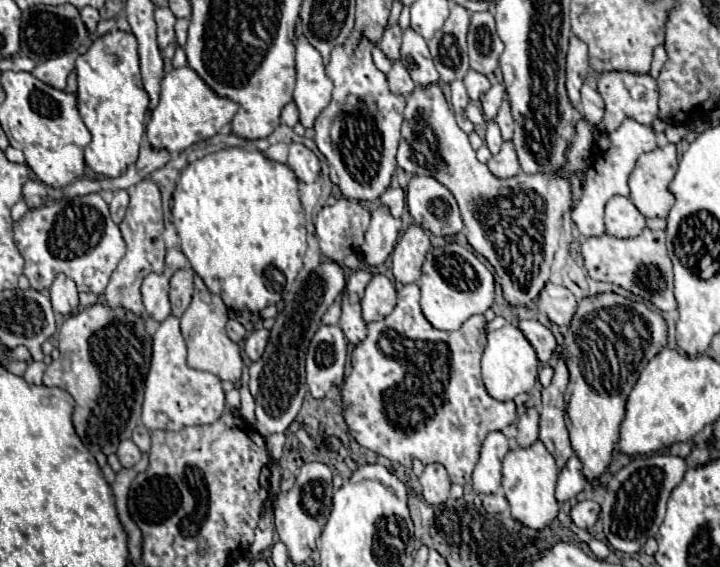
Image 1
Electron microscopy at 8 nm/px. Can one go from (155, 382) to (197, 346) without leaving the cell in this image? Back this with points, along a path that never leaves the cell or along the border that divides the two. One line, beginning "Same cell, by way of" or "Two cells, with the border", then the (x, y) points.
Two cells, with the border (182, 333), (187, 347), (187, 364), (192, 369), (213, 373), (225, 384)

